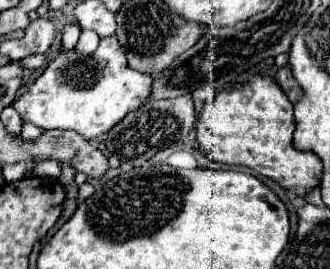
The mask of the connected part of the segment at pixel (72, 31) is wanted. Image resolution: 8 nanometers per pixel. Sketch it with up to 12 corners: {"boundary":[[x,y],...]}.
{"boundary":[[78,22],[64,24],[62,42],[66,48],[74,48],[80,38]]}

